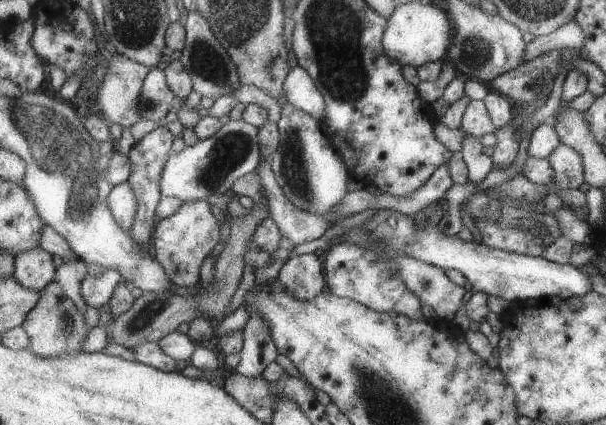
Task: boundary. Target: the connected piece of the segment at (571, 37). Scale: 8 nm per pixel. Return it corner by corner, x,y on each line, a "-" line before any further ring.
574,19
562,24
558,29
545,36
536,36
525,45
523,61
531,60
542,54
561,49
580,49
584,41
583,29

